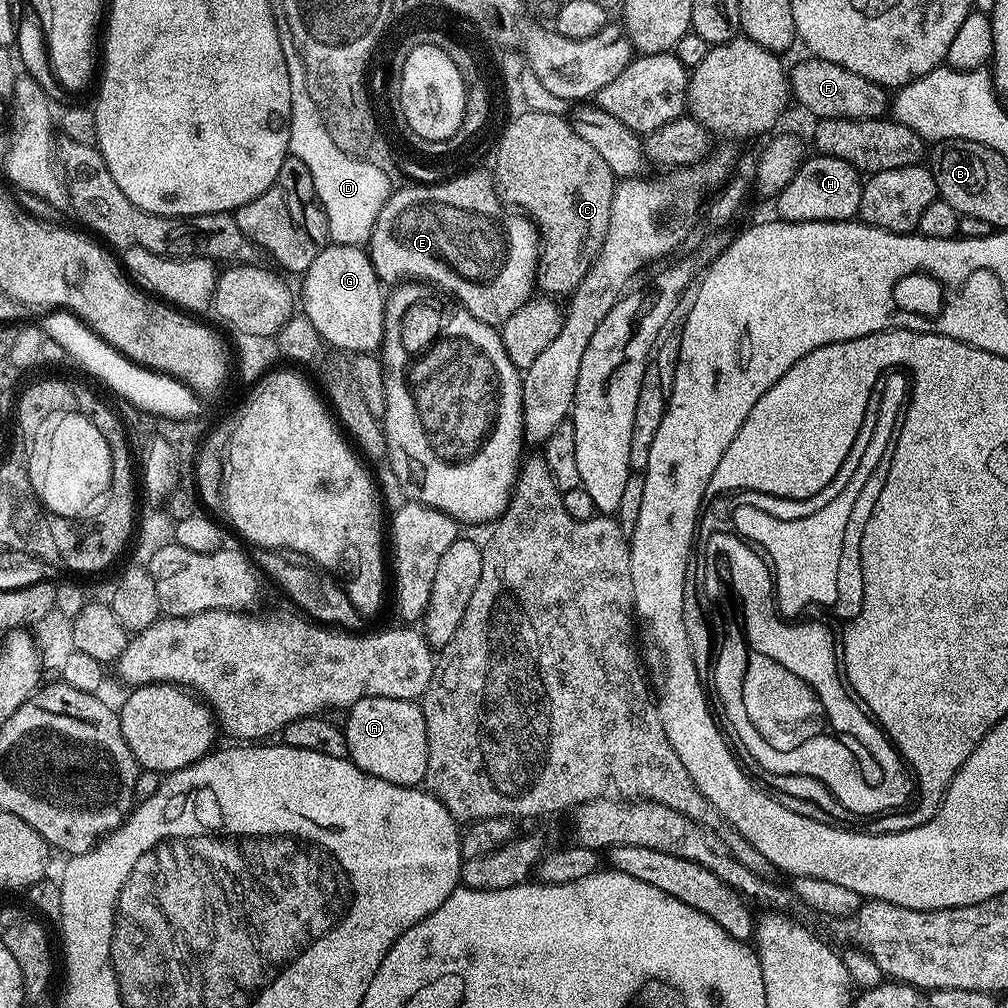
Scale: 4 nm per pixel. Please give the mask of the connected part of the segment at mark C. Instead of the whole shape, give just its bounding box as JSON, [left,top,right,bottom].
[499,110,618,298]

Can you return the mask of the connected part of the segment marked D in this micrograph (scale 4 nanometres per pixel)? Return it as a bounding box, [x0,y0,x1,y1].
[280,34,394,246]

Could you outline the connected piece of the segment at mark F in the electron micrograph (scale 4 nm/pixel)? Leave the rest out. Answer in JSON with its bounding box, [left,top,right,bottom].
[790,58,889,120]

